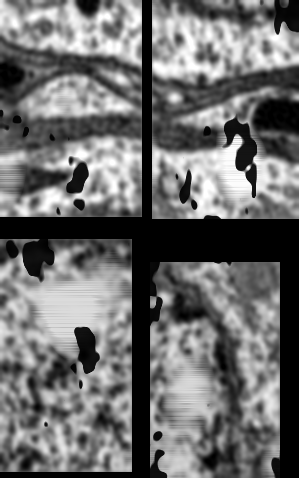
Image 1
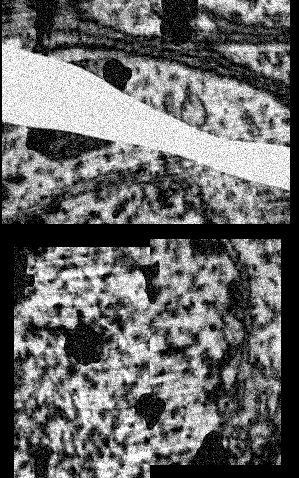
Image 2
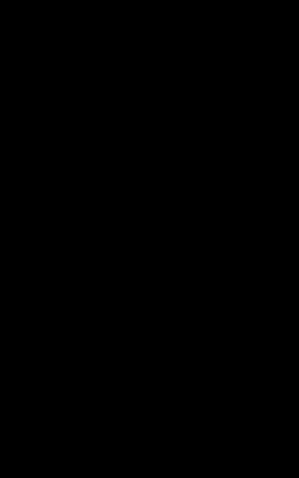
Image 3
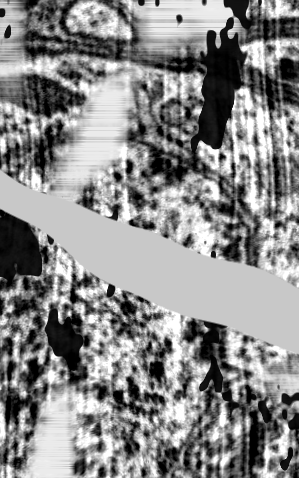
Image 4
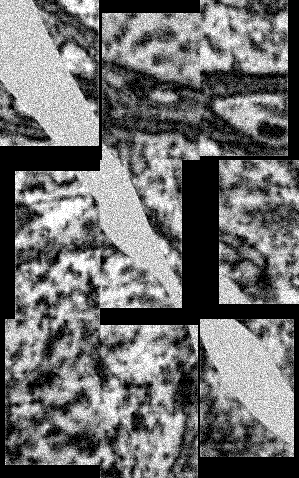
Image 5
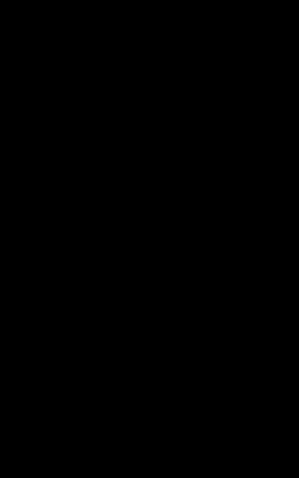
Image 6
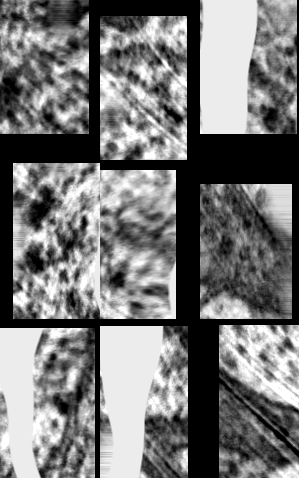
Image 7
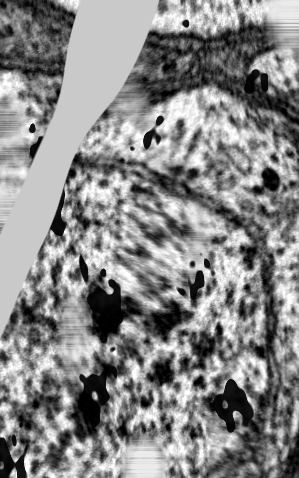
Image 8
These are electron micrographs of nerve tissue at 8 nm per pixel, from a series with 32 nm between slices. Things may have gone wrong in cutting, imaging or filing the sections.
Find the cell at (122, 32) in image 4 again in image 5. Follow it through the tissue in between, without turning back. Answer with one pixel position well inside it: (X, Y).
(72, 58)

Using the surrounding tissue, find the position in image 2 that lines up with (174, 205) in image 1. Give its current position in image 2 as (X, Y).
(189, 165)

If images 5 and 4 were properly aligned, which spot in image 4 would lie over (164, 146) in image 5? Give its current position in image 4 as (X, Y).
(184, 76)

